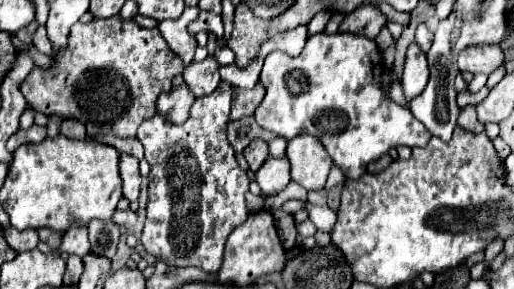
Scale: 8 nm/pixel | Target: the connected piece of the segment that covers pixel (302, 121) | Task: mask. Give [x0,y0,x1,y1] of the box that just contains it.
[254,33,432,179]

